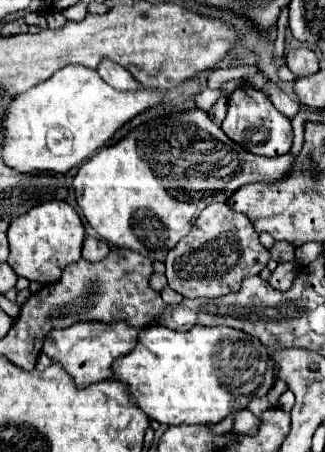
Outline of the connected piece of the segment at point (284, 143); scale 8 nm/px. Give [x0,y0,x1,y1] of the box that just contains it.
[221,84,293,156]

